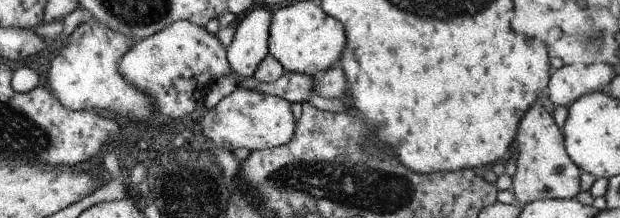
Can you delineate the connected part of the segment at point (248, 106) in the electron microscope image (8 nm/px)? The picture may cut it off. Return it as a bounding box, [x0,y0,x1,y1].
[200,87,296,150]

